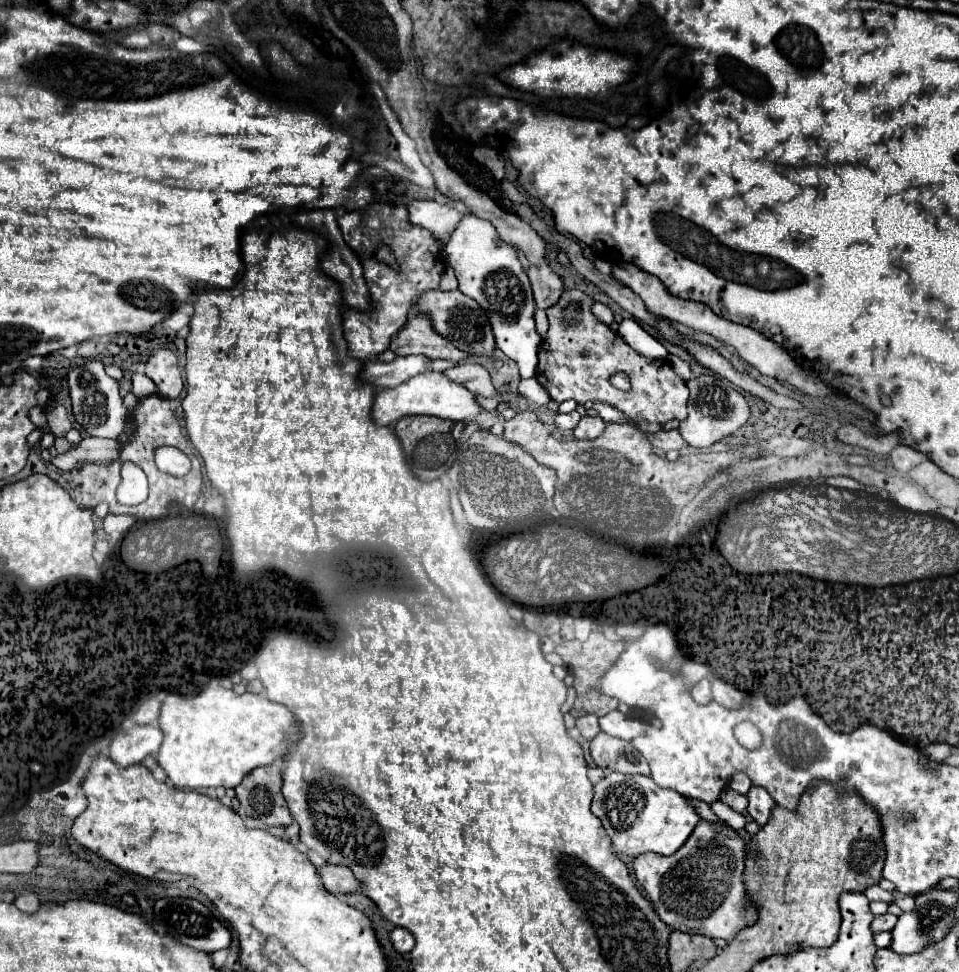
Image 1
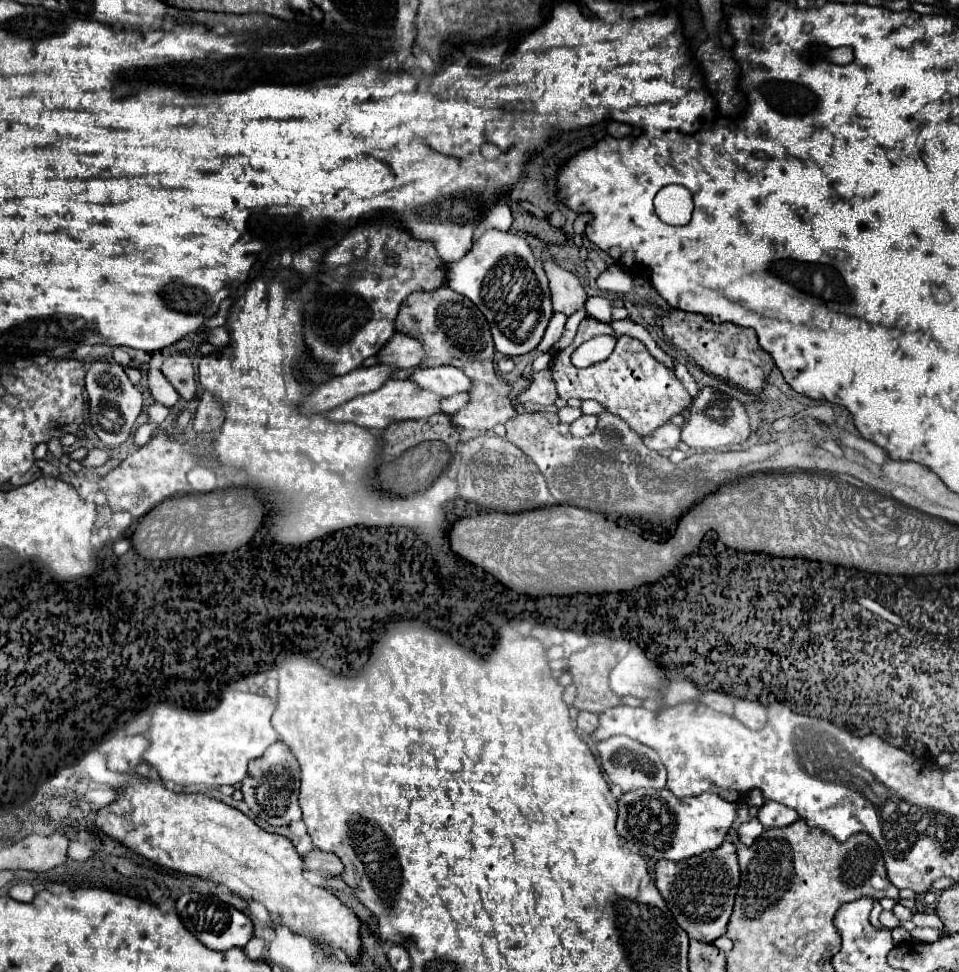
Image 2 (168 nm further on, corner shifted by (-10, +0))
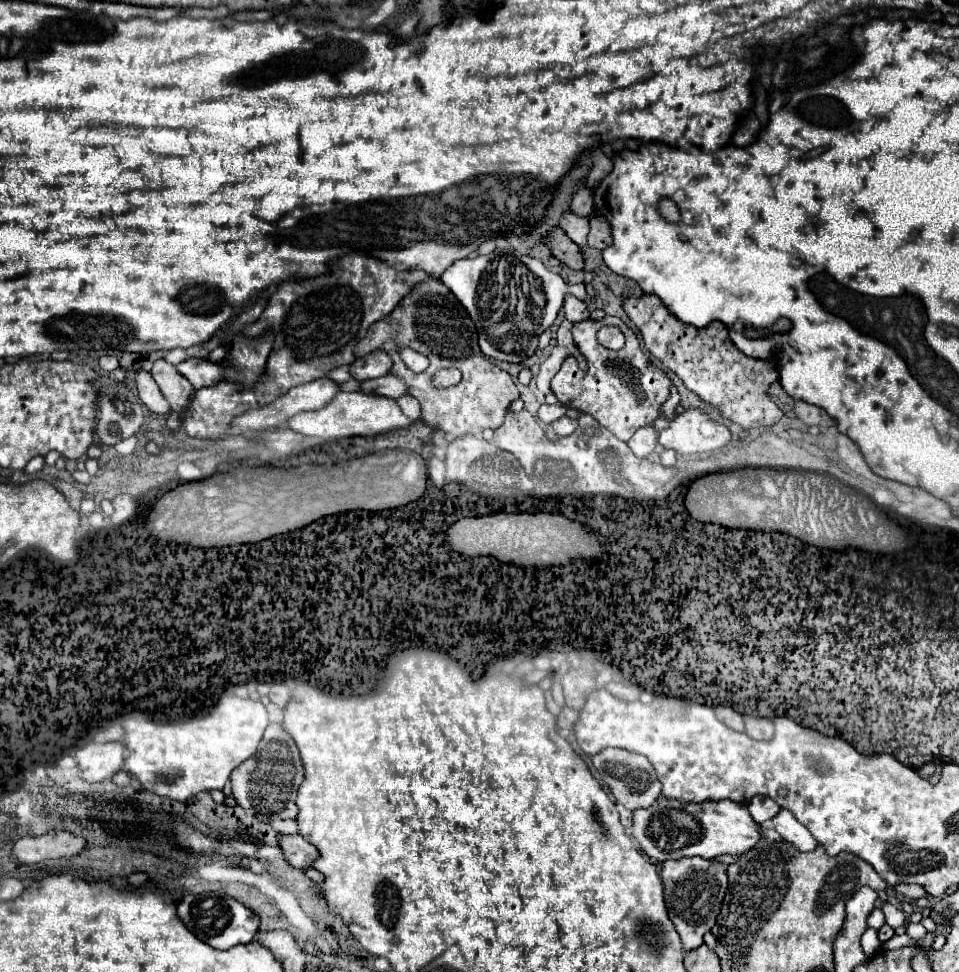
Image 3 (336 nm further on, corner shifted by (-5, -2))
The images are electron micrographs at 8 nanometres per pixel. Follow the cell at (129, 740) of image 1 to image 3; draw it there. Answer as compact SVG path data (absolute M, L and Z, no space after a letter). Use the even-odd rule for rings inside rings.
M120 742L84 744L74 752L80 778L86 782L102 782L124 768L124 746Z

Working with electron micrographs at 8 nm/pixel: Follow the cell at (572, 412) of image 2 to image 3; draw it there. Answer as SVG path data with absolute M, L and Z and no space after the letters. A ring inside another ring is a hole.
M542 404L538 408L538 420L542 420L544 424L550 424L550 422L554 422L554 418L560 418L564 414L566 414L566 406L564 404L554 404L554 406Z

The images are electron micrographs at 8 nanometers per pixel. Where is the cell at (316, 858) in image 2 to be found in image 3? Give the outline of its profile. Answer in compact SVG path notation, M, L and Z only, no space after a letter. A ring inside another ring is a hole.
M280 834L278 844L280 844L286 860L296 868L308 868L316 858L316 848L298 834L294 834L294 836Z

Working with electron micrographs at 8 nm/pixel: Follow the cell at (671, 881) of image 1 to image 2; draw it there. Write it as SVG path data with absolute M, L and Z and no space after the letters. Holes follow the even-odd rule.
M723 842L715 850L685 858L681 862L659 860L655 864L655 884L659 884L659 892L665 898L675 922L689 934L689 938L701 942L713 942L727 932L739 876L737 852L731 842Z

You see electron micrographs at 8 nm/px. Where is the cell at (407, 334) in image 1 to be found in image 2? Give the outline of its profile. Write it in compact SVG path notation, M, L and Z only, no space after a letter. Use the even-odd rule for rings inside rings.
M397 332L379 352L379 360L383 364L393 364L399 368L421 366L425 358L427 358L425 346L419 340L415 340L413 336L401 334L401 332Z

